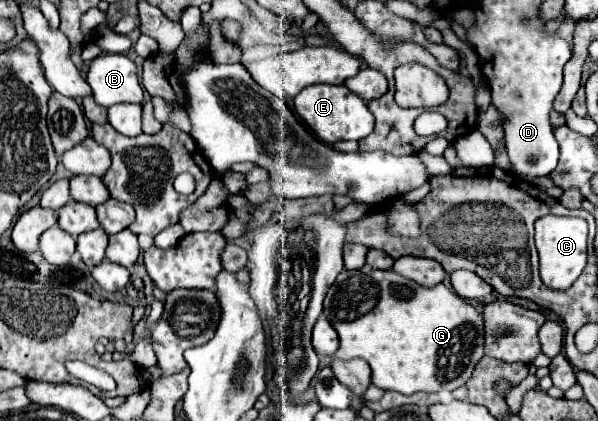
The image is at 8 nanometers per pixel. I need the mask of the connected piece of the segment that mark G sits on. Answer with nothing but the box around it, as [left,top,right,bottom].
[323,264,483,396]

